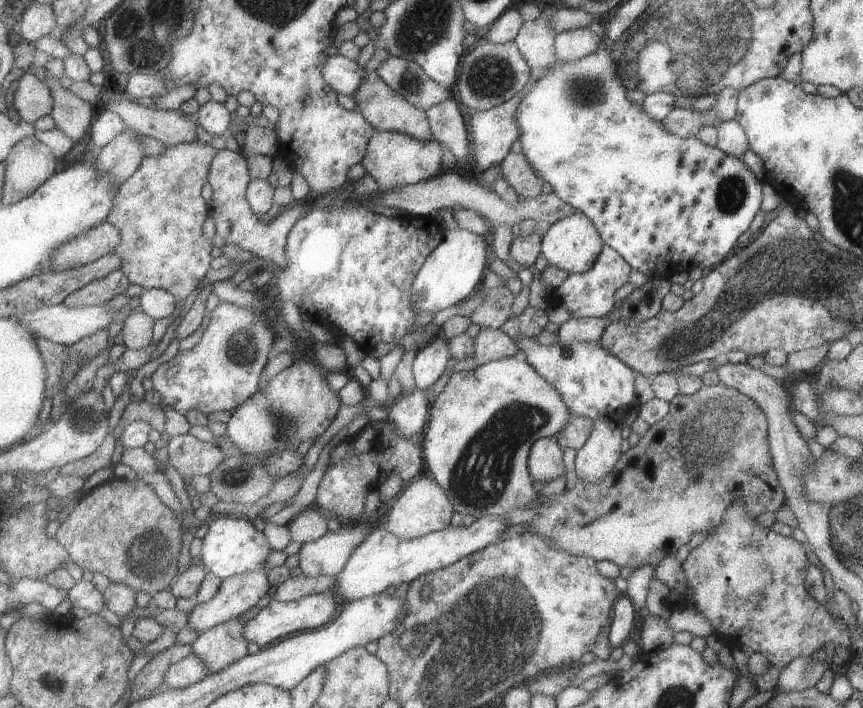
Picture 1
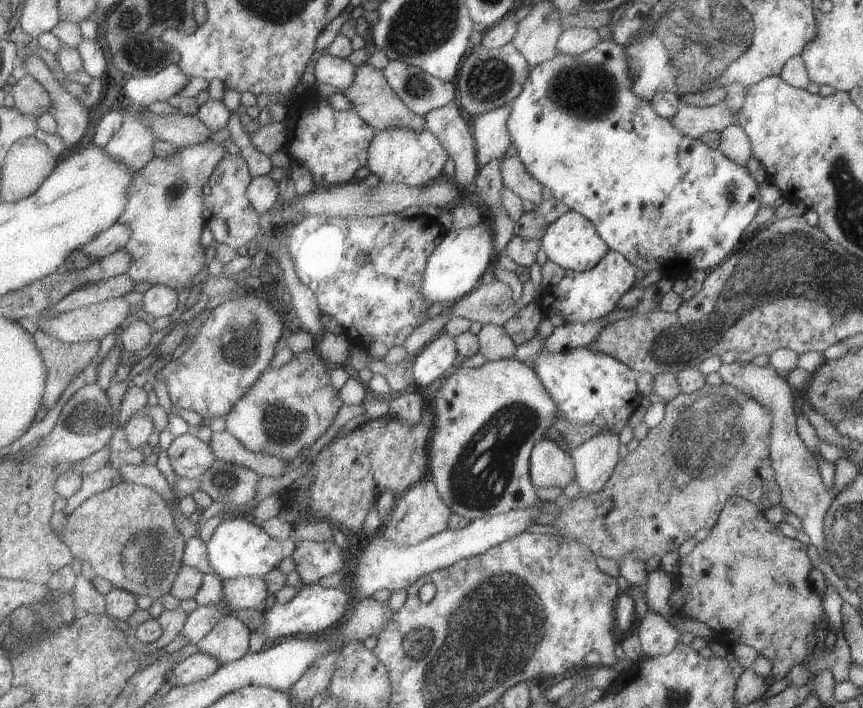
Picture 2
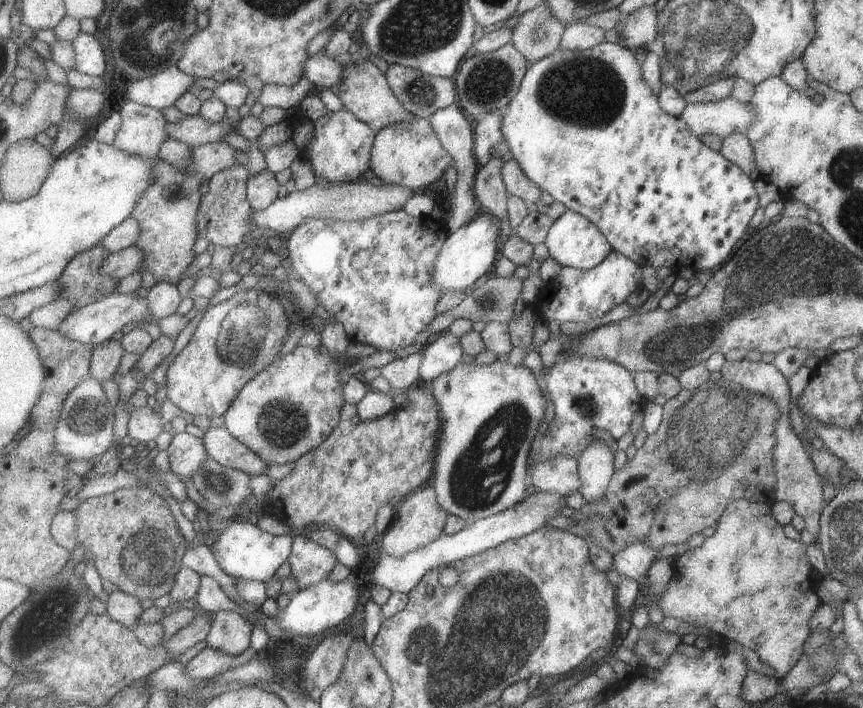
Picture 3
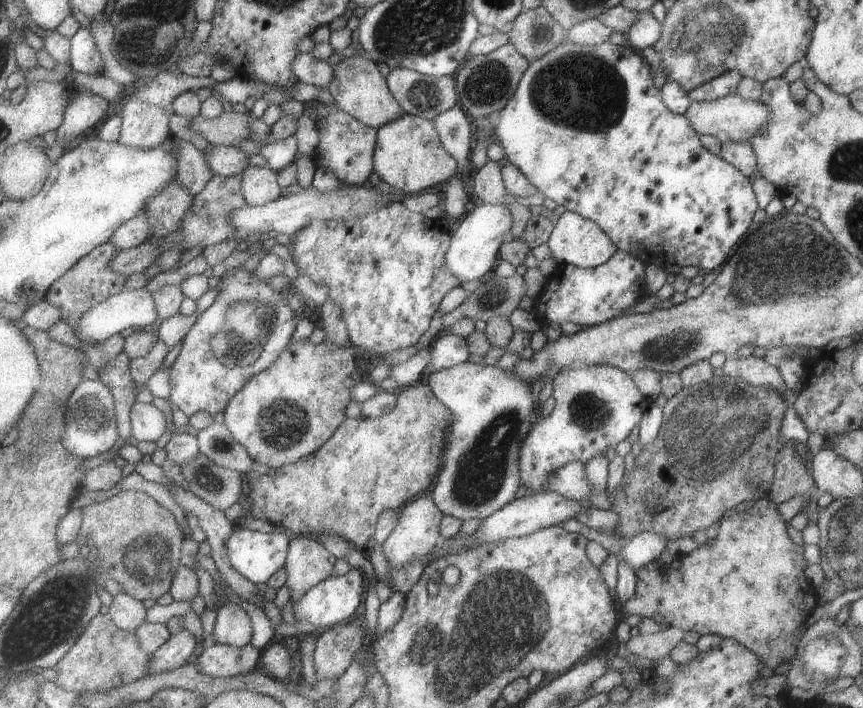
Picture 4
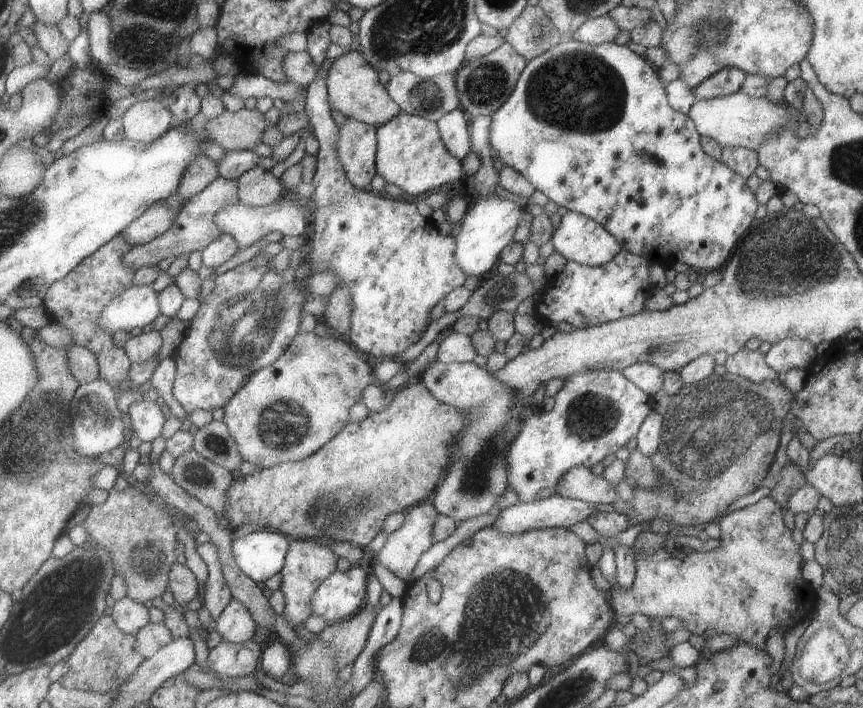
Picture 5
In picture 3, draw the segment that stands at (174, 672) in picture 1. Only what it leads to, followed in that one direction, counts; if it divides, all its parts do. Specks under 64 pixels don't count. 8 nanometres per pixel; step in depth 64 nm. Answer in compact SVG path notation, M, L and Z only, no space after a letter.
M206 647L198 656L188 662L188 674L196 680L211 680L224 674L230 668L250 664L252 660L258 658L258 654L259 652L253 647L240 656L232 656L232 654L226 654L222 650Z

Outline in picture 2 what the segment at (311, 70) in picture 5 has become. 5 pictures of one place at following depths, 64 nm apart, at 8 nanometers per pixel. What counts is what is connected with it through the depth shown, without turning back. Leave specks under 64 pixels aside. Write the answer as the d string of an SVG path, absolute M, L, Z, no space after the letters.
M331 55L321 56L315 64L316 76L327 90L348 92L358 78L358 67L346 58Z

